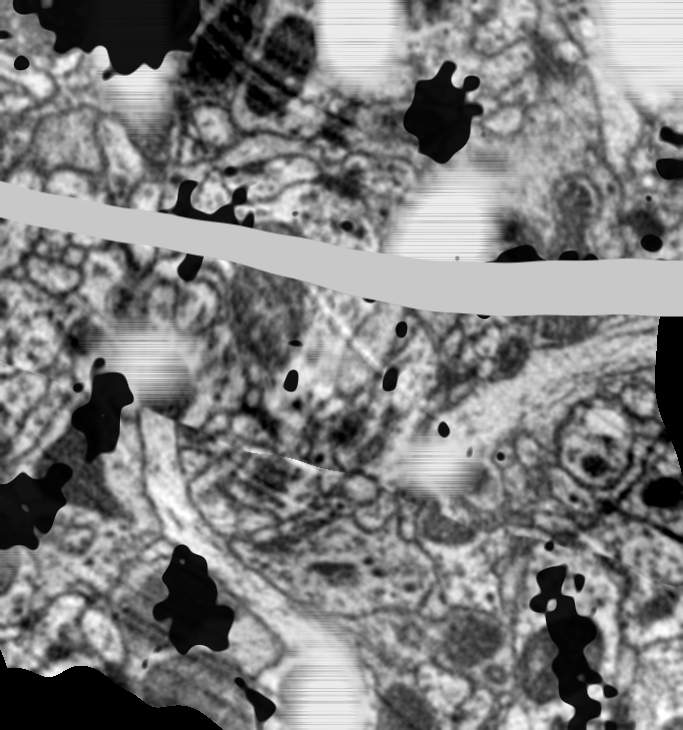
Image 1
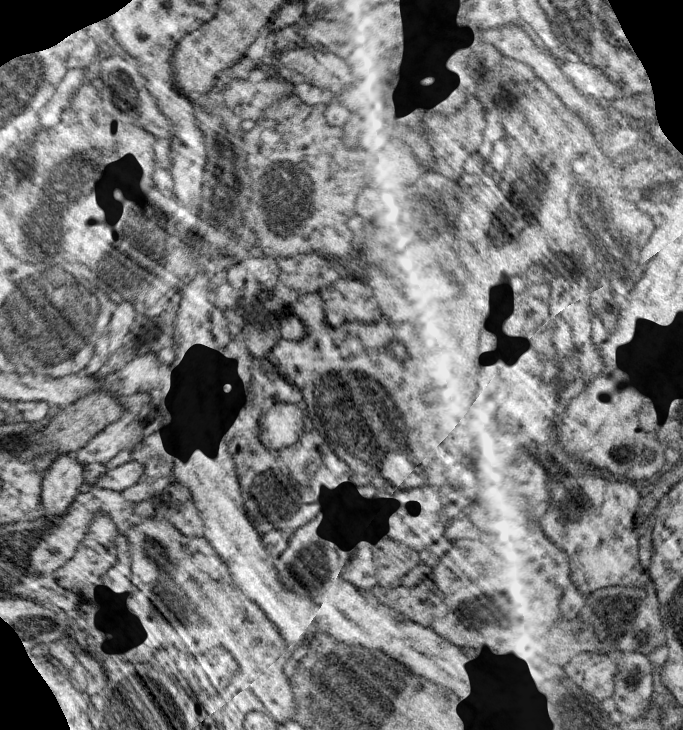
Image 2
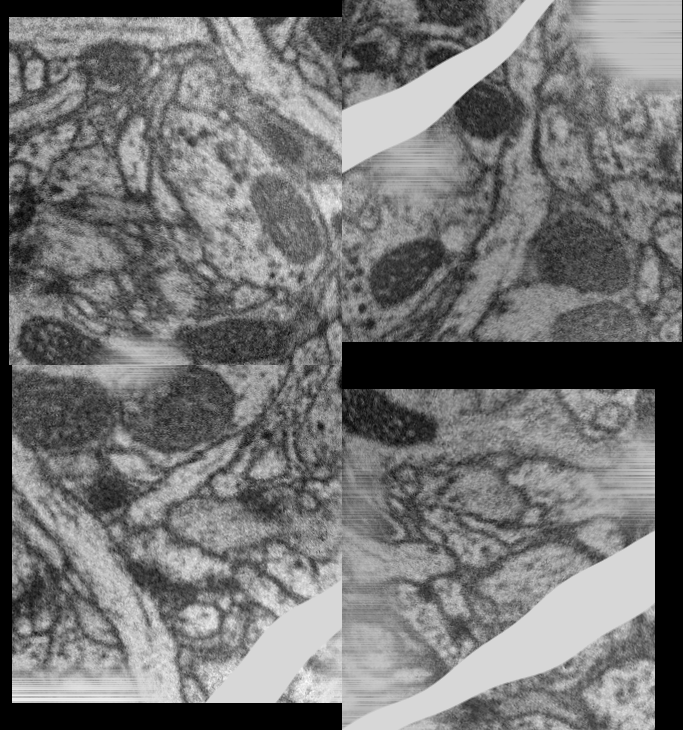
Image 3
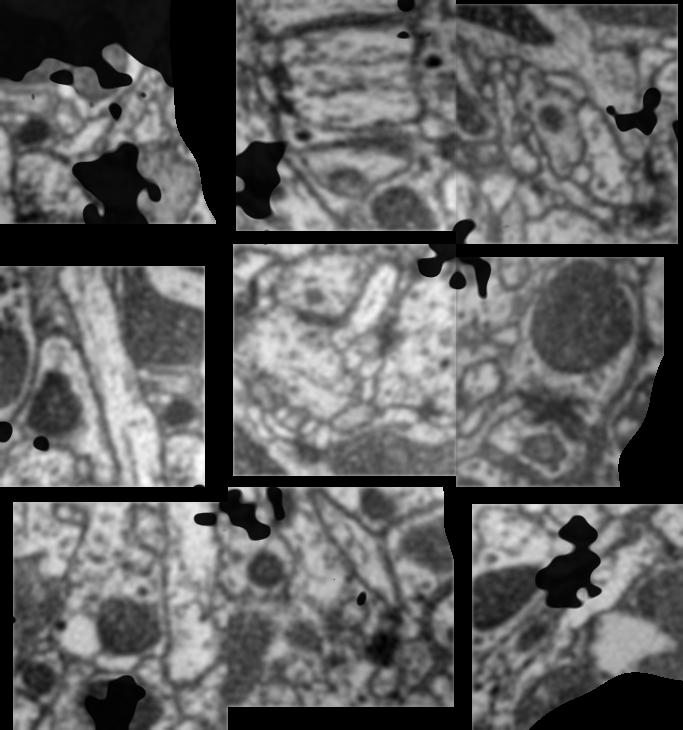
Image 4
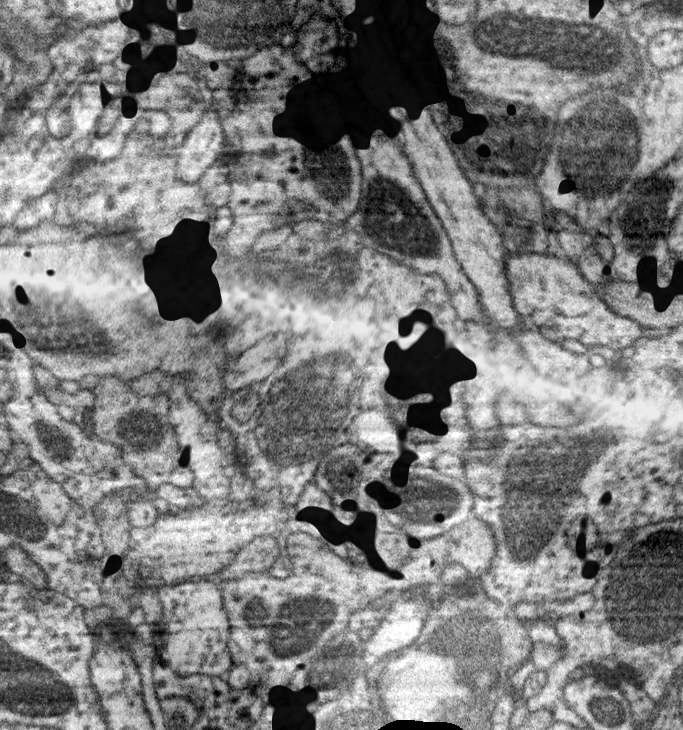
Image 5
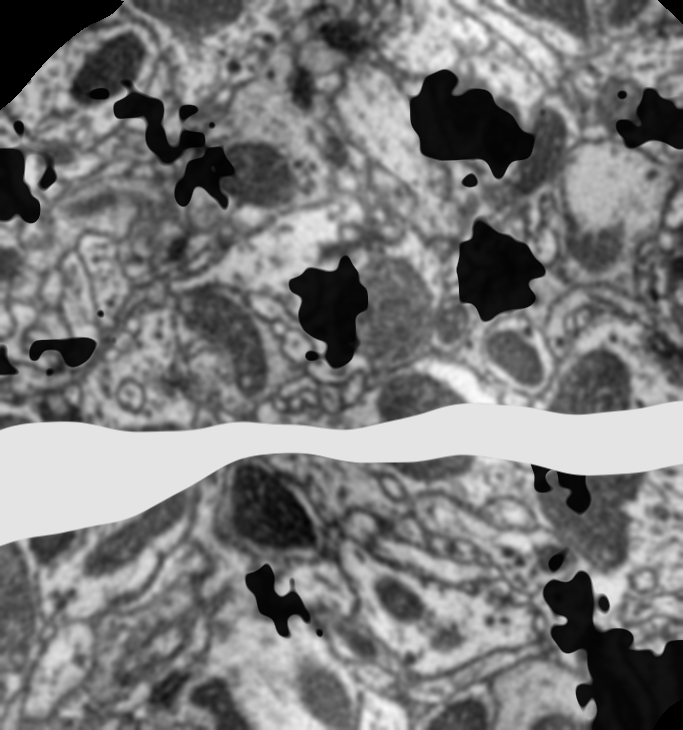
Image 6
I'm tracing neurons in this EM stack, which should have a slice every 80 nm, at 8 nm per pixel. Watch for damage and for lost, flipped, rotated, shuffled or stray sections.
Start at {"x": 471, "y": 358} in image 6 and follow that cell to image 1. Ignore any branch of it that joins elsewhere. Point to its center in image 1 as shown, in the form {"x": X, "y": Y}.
{"x": 252, "y": 520}

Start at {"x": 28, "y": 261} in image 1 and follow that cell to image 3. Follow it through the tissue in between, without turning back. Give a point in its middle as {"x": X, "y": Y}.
{"x": 197, "y": 619}

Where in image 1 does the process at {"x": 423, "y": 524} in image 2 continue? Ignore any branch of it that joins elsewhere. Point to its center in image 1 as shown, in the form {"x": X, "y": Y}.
{"x": 285, "y": 483}

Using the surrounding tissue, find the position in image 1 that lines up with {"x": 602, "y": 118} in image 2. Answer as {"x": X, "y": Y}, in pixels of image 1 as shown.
{"x": 629, "y": 124}

